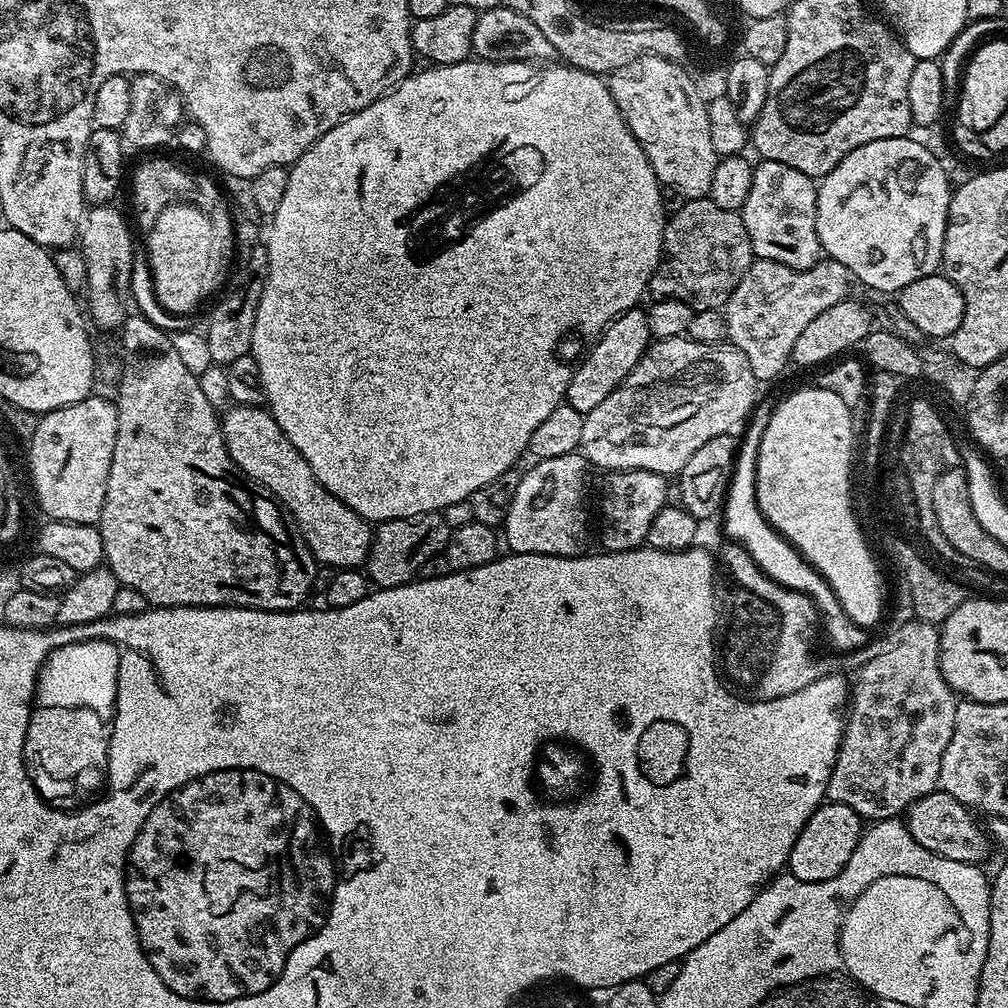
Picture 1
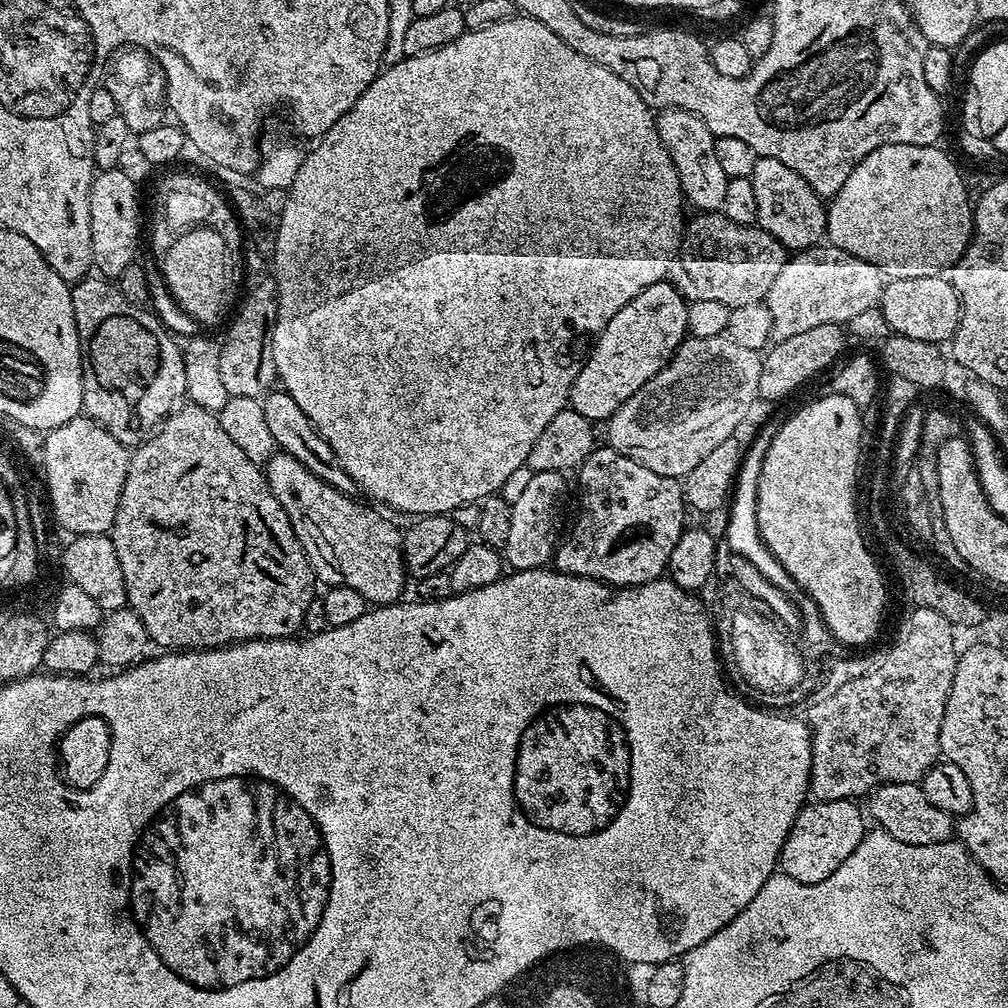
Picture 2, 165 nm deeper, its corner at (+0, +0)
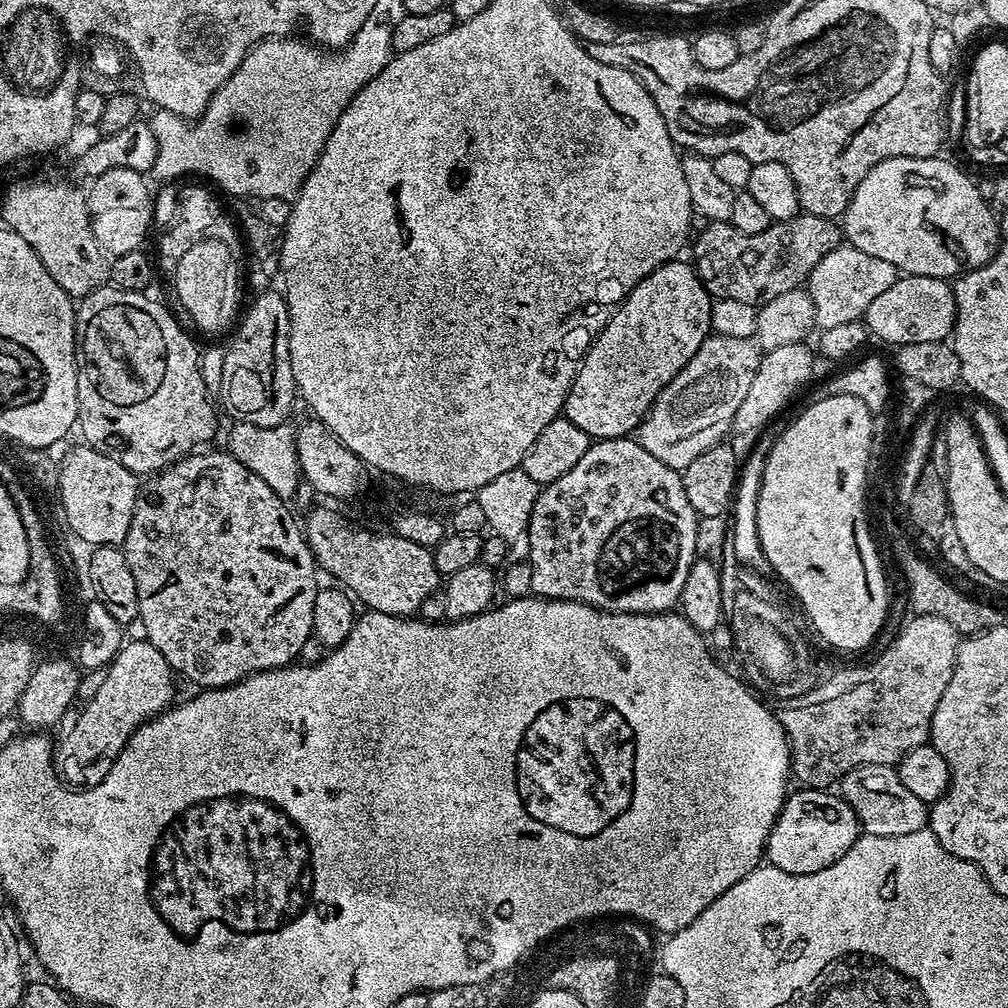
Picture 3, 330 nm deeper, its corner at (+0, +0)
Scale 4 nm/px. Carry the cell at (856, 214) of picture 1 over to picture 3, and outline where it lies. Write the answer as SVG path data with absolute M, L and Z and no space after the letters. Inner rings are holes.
M935 155L926 158L886 158L882 162L878 162L878 166L874 166L870 170L870 174L866 174L866 178L862 178L862 182L858 182L858 190L854 190L848 208L844 211L842 217L843 239L851 247L862 250L862 254L870 254L874 258L883 258L886 262L890 262L890 266L894 266L901 273L909 276L929 276L939 280L948 280L961 275L965 270L981 268L987 260L991 260L1000 239L997 213L992 213L992 208L988 205L991 203L979 192L975 179L972 178L971 180L958 165L940 159L939 155Z

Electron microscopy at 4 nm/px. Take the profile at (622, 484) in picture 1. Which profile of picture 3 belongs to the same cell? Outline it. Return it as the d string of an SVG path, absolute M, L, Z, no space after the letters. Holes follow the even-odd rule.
M621 438L618 440L596 440L589 443L586 454L581 460L566 470L562 478L543 485L537 501L534 502L533 512L529 516L526 541L528 540L527 567L532 573L531 591L546 600L578 600L583 604L591 604L594 608L602 608L606 612L667 612L675 609L680 602L680 591L686 584L686 574L690 574L690 566L698 559L696 555L696 535L700 525L694 506L690 506L690 498L686 498L686 490L681 473L677 469L666 466L649 454L640 445L639 439ZM587 576L596 576L612 592L584 592L580 593L580 580Z

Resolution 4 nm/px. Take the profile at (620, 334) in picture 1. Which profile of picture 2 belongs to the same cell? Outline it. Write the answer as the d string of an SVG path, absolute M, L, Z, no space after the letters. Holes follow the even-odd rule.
M667 279L659 280L654 286L646 286L642 294L630 298L610 322L606 322L604 329L595 337L596 345L588 356L588 361L579 365L576 377L572 383L572 399L570 406L578 414L593 422L607 421L609 416L634 394L634 390L642 390L658 370L662 370L668 364L668 359L676 353L676 347L686 339L687 310L689 301Z

